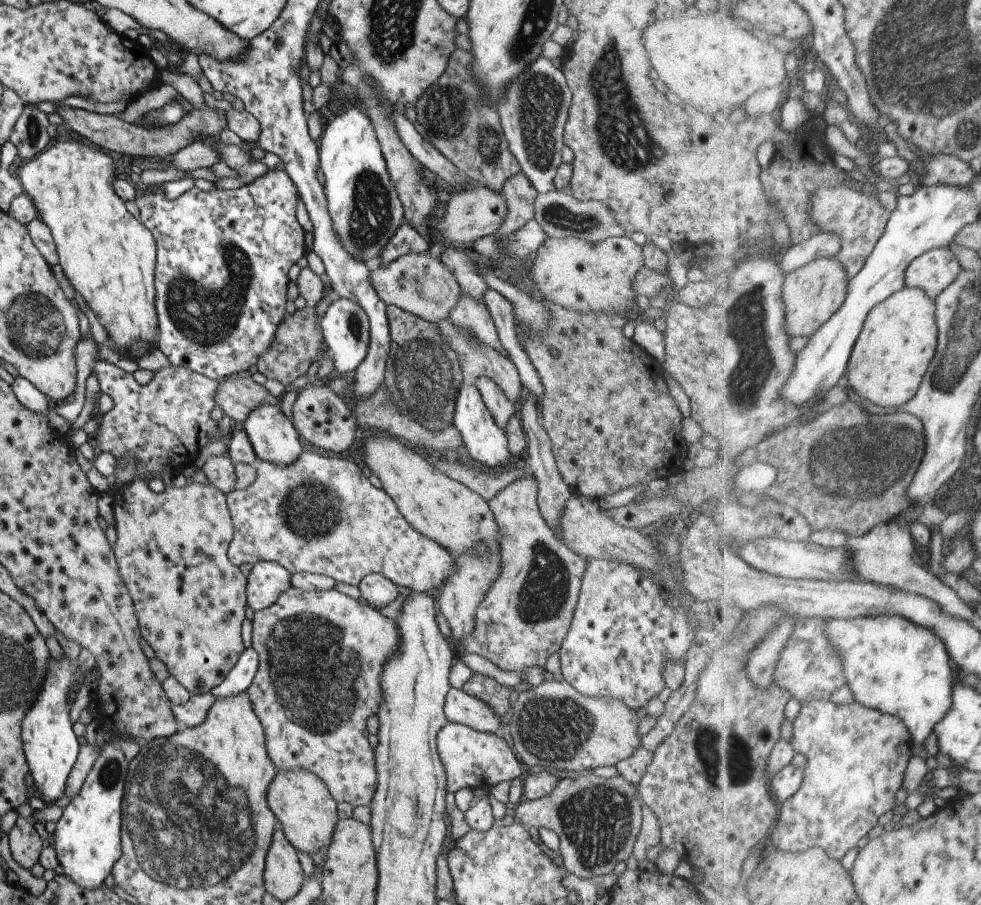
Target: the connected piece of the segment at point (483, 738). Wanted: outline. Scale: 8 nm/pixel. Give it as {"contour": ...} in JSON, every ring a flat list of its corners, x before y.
{"contour":[[445,723,436,734,436,749,443,765,446,778,446,790,453,794,462,788,485,789,500,782,510,782,521,774,521,762,514,754,505,736,496,736,495,733,484,733,473,730,459,723]]}

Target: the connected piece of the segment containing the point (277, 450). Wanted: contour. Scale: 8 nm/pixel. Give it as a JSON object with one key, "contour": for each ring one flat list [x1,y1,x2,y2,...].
{"contour":[[259,405,252,409,249,416,237,427,242,428,251,443,257,462,267,461,278,467,292,465,302,453,297,439,298,432,291,422,281,413,278,406]]}

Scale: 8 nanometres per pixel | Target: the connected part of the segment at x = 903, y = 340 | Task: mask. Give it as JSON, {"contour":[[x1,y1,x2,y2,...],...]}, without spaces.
{"contour":[[907,286,873,307,848,364,849,390,883,408,902,408,909,403,918,394,937,352,939,328,935,312,937,304,924,288]]}

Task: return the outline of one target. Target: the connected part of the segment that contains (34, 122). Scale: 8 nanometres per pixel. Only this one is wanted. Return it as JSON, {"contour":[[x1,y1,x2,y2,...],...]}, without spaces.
{"contour":[[24,103,9,135,19,157,29,160,46,148,50,138,45,129,48,124,45,115,34,104]]}

